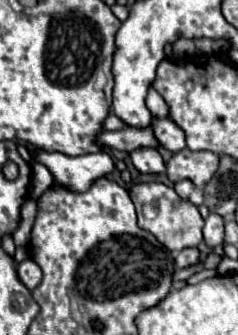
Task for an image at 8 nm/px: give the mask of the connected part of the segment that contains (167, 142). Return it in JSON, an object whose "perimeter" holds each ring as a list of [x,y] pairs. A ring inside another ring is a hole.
{"perimeter":[[[157,118],[153,124],[153,132],[163,148],[167,148],[171,152],[179,152],[185,148],[185,132],[181,132],[181,128],[177,128],[177,124],[173,124],[173,120]]]}

